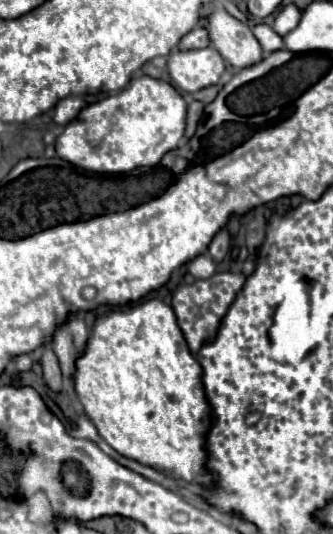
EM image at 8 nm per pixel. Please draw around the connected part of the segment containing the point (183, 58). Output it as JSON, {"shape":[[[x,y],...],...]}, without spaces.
{"shape":[[[214,47],[170,53],[168,75],[184,93],[196,93],[204,87],[218,85],[224,71],[224,59]]]}

